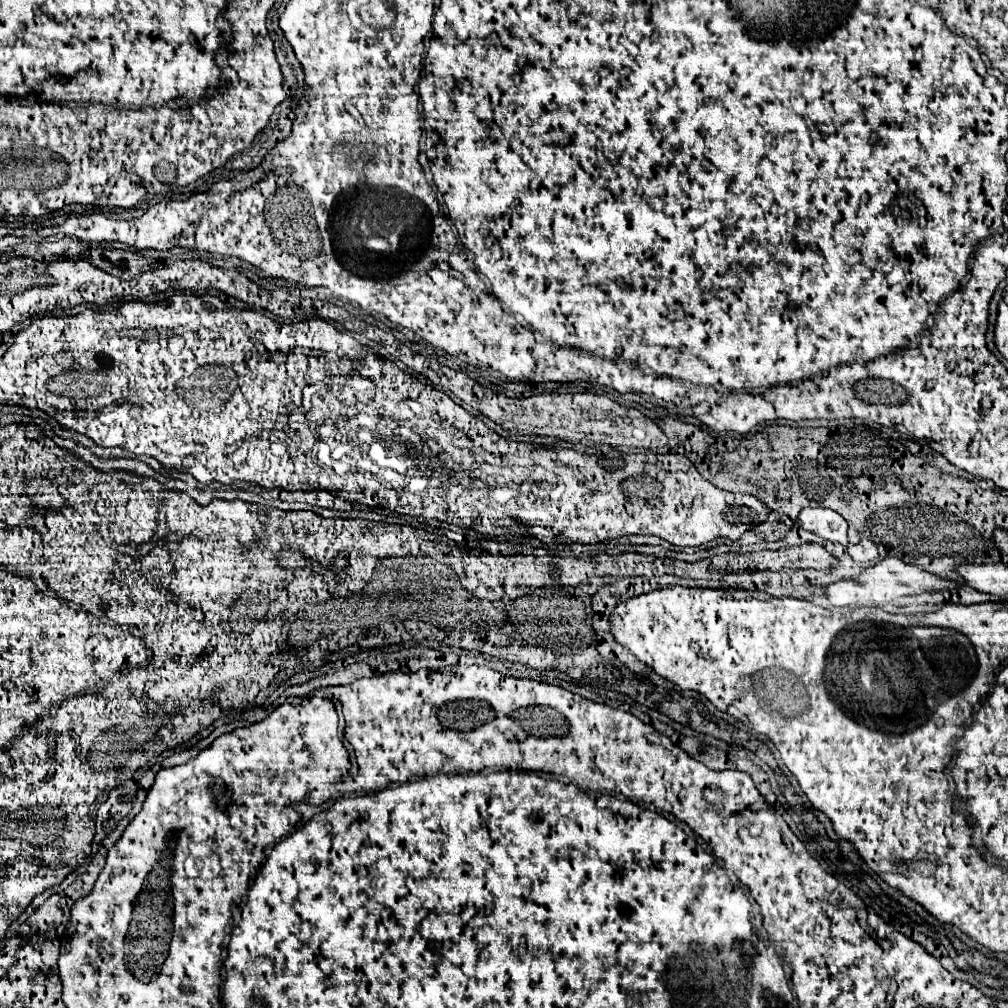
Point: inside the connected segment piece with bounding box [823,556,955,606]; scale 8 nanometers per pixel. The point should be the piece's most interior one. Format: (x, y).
(890, 578)

